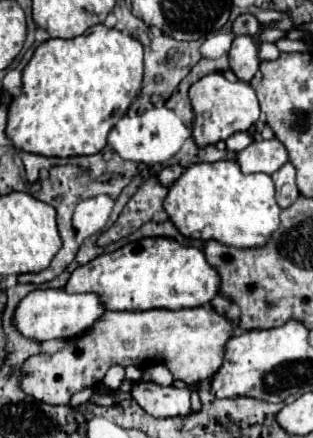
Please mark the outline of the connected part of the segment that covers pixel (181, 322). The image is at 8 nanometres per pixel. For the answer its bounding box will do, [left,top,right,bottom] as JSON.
[22,305,234,405]

